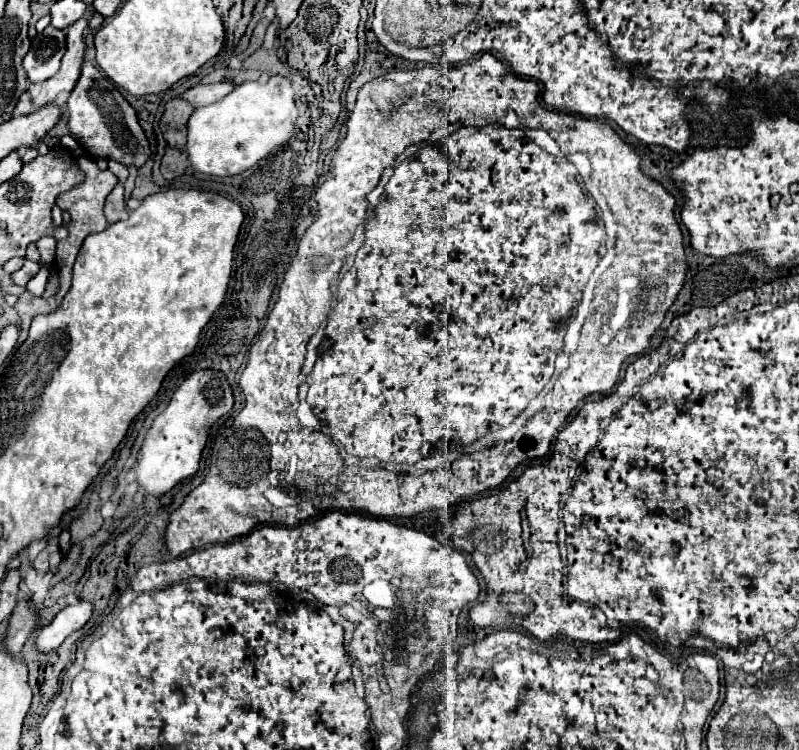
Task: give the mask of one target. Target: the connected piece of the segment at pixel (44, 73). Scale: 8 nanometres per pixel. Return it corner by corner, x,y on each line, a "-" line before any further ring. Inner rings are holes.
46,26
36,34
30,52
24,56
24,70
30,82
44,82
60,68
60,58
66,50
66,32

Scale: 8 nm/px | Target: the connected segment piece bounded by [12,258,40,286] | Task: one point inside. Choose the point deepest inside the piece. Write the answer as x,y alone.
30,269

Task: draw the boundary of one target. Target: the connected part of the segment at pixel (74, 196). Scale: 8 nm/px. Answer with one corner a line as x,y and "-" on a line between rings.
78,158
78,166
80,170
84,172
84,182
80,182
80,186
74,186
72,190
66,190
64,194
60,194
60,198
56,198
56,204
64,210
70,212
70,218
72,222
66,226
68,228
68,238
58,242
58,248
56,248
56,268
58,268
58,292
54,296
54,306
58,308
64,294
68,292
70,288
70,278
72,278
72,266
74,266
74,260
76,260
76,254
84,242
84,238
90,234
90,232
96,232
96,230
104,230
108,226
106,222
106,216
104,216
104,200
106,196
112,192
112,188
116,186
116,176
110,172
110,170
98,170
96,162
92,162
90,158

